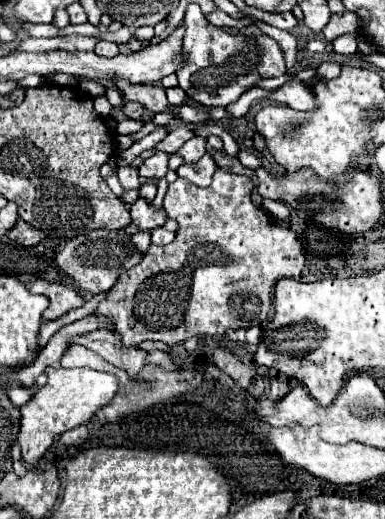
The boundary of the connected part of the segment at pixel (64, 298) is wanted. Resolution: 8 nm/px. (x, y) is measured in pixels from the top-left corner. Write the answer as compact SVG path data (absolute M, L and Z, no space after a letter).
M41 277L29 281L27 289L31 293L41 293L49 297L49 307L45 309L43 317L45 319L59 319L63 317L67 311L81 307L85 301L83 297L77 293L77 289L73 289L71 285L63 285L59 281L45 281Z

